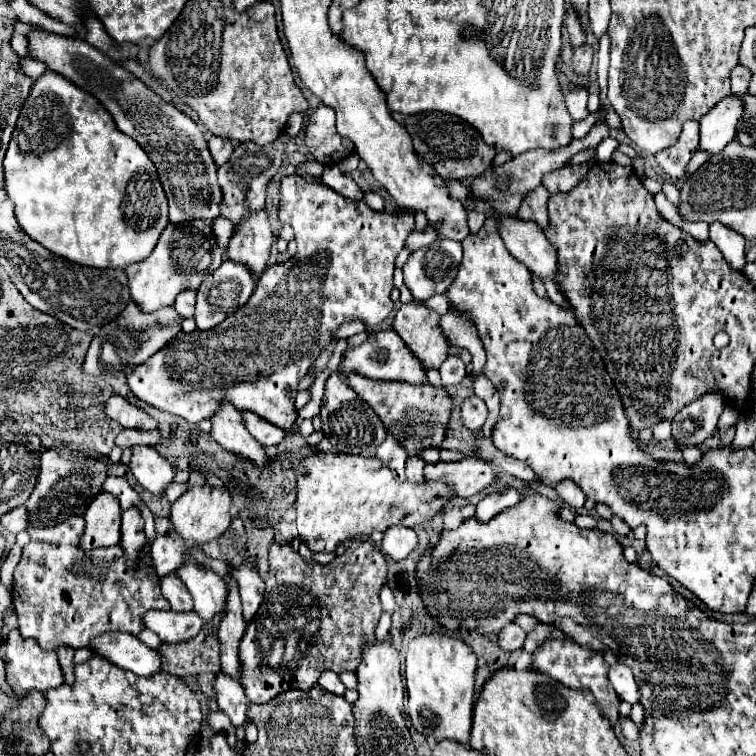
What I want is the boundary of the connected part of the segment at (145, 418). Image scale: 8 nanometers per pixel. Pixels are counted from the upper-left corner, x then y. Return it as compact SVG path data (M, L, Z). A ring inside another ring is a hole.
M112 394L106 402L106 416L120 422L122 428L140 428L140 430L154 430L158 422L146 414L144 410L132 406L126 398Z

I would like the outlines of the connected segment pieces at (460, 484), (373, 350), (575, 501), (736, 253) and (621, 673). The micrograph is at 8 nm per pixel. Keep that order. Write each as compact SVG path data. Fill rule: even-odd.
M462 458L458 462L436 462L426 464L426 478L442 480L450 484L458 498L474 498L478 494L486 494L496 486L498 474L494 468L480 458Z
M380 330L368 336L368 340L352 350L348 350L342 358L342 370L354 370L358 374L364 374L374 380L402 380L410 384L424 384L428 370L422 366L422 362L406 348L402 338L396 330Z
M570 480L558 484L554 490L558 492L558 496L560 496L566 504L570 504L570 506L576 508L576 510L580 510L580 508L584 506L584 502L586 502L586 498L584 498L584 494L580 492L580 488L578 488L574 482L570 482Z
M710 224L710 240L718 246L724 260L734 268L742 270L746 266L746 252L744 252L744 236L738 232L722 226L722 224Z
M616 662L612 668L610 668L610 674L608 674L616 694L620 696L620 700L624 702L630 702L630 704L638 704L640 702L640 688L632 676L632 670L624 664L624 662Z

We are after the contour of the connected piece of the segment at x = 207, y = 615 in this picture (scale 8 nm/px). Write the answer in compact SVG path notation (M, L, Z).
M194 560L178 568L176 572L192 594L194 610L202 620L212 620L216 614L224 612L228 598L228 586L224 578L220 578L214 570L198 566Z

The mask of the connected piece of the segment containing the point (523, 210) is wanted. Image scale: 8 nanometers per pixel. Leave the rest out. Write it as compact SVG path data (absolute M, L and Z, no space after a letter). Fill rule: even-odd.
M540 184L538 188L534 188L532 192L528 192L524 196L524 200L518 208L518 218L534 220L542 228L546 228L546 224L548 224L548 212L546 212L548 198L550 198L550 192L544 188L544 184Z

